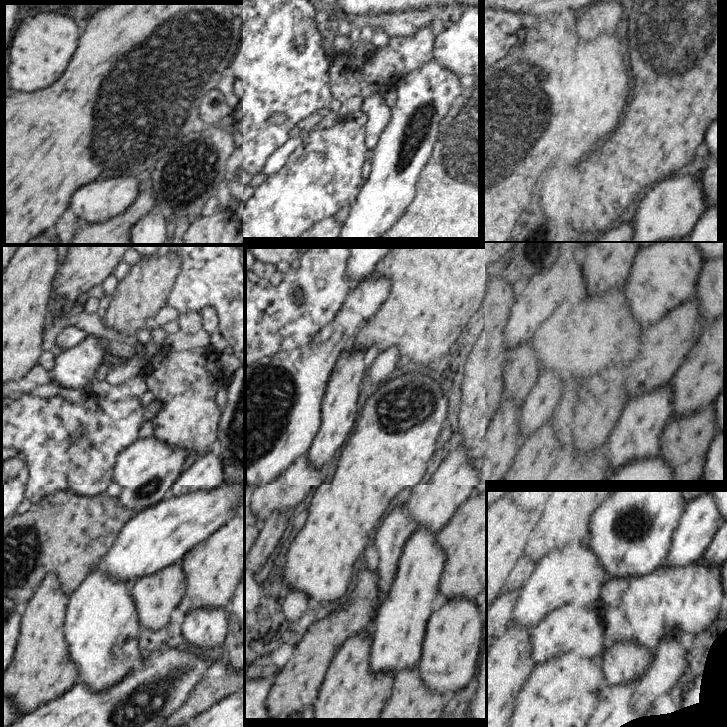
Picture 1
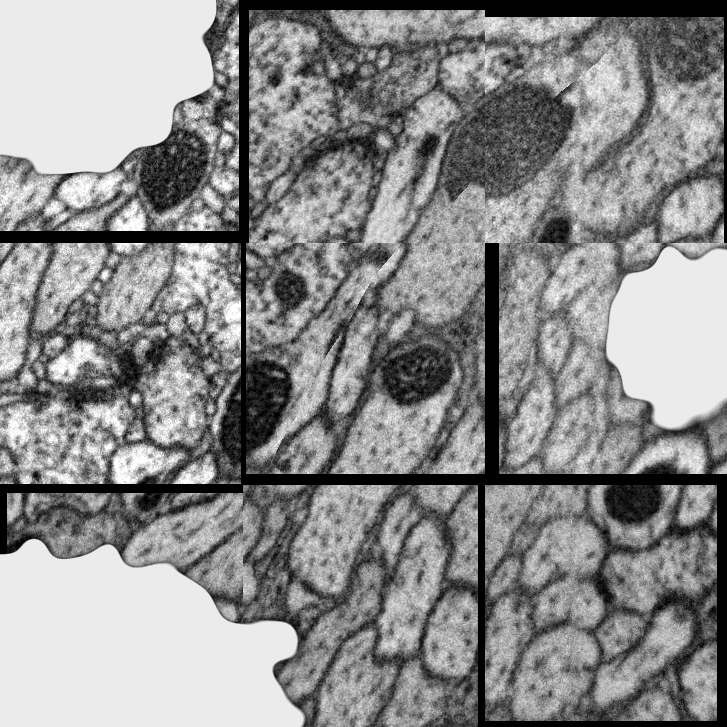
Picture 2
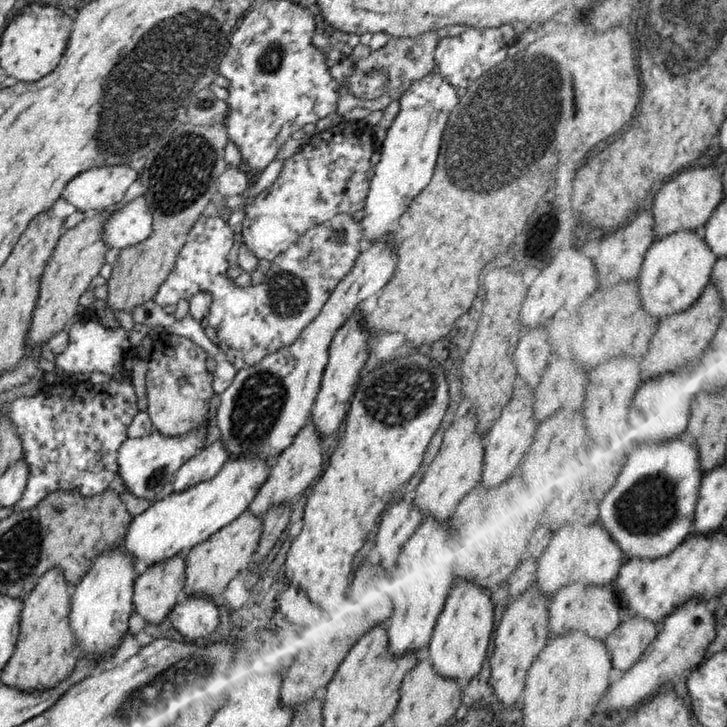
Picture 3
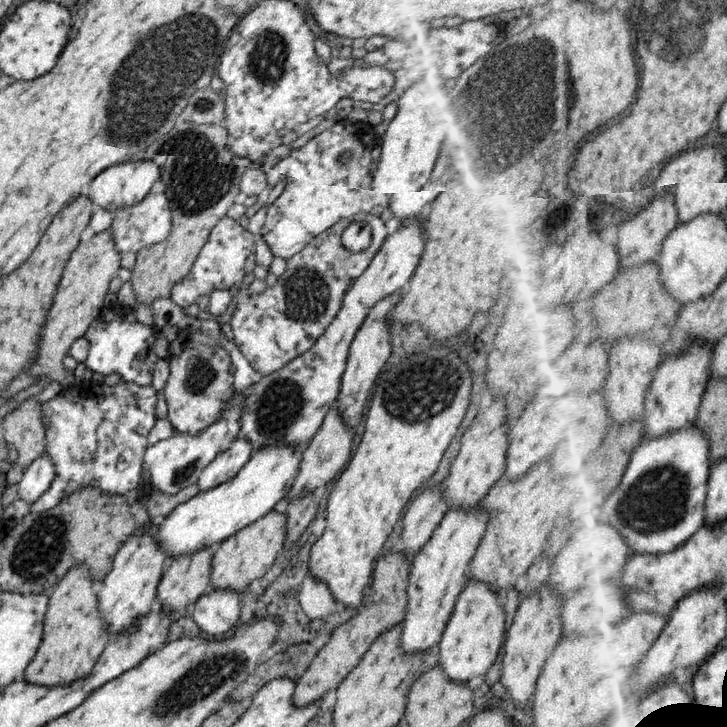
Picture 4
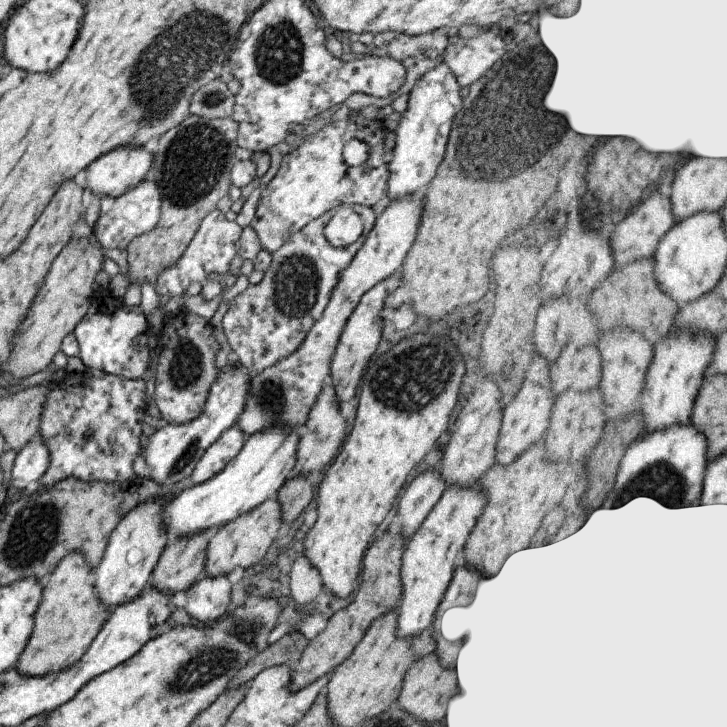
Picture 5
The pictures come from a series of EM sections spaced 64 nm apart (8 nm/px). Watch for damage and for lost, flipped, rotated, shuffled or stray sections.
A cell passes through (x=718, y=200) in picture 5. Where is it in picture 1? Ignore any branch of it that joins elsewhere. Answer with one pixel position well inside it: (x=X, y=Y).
(x=672, y=211)

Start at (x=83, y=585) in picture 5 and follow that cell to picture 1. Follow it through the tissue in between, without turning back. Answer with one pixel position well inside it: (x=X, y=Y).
(x=42, y=670)

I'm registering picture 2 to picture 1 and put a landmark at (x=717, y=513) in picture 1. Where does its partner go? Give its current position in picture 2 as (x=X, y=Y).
(x=712, y=489)

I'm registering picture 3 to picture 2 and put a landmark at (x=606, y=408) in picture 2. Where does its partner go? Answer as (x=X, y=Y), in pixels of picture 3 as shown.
(x=577, y=435)

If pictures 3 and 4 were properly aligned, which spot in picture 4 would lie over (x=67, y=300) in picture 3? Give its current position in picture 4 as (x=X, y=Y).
(x=85, y=302)

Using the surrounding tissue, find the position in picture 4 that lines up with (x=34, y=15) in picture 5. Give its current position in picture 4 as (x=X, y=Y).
(x=25, y=20)

